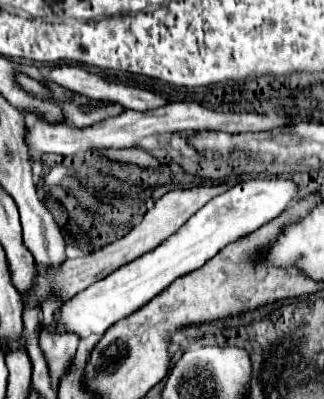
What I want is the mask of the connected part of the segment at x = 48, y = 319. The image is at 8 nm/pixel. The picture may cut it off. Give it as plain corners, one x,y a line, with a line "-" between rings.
50,297
50,299
46,299
46,301
42,303
42,323
46,325
46,329
54,325
54,311
60,309
62,303
64,303
64,301
62,301
62,299
56,299
56,297

